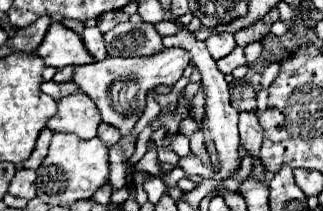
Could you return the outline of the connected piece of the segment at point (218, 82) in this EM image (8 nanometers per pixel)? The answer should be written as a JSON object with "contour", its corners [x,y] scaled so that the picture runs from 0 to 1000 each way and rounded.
{"contour":[[[554,123],[554,152],[548,161],[511,171],[505,180],[505,209],[511,218],[560,218],[560,227],[579,227],[591,246],[591,275],[598,275],[604,313],[616,322],[616,341],[628,360],[622,370],[622,408],[641,436],[641,455],[635,455],[635,474],[641,474],[635,483],[635,559],[641,559],[641,607],[647,607],[647,635],[653,635],[653,654],[666,673],[666,711],[672,711],[672,730],[666,730],[672,777],[666,777],[659,806],[641,806],[641,834],[635,844],[715,844],[740,806],[740,787],[746,787],[746,749],[740,749],[740,720],[734,720],[734,701],[740,701],[740,626],[734,626],[734,550],[740,550],[740,531],[709,483],[709,398],[697,389],[697,360],[672,332],[666,284],[641,246],[635,209],[628,199],[610,199],[604,190],[604,161],[585,152],[585,142],[573,142],[567,123]]]}

